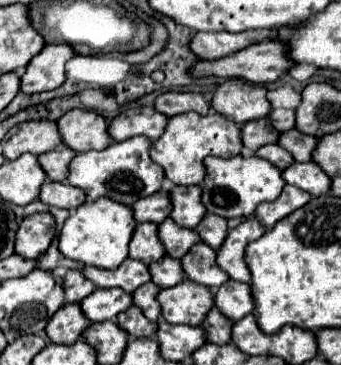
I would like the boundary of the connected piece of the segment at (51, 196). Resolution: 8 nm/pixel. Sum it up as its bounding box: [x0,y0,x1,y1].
[39,181,85,209]

